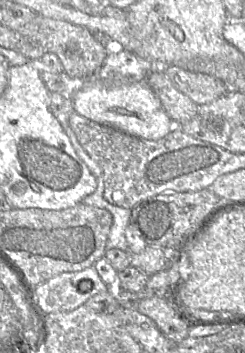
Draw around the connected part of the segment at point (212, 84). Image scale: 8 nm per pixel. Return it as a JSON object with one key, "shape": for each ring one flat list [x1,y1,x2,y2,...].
{"shape":[[177,65,164,66,163,69,173,85,198,105,211,103,228,92,224,82,212,75]]}

